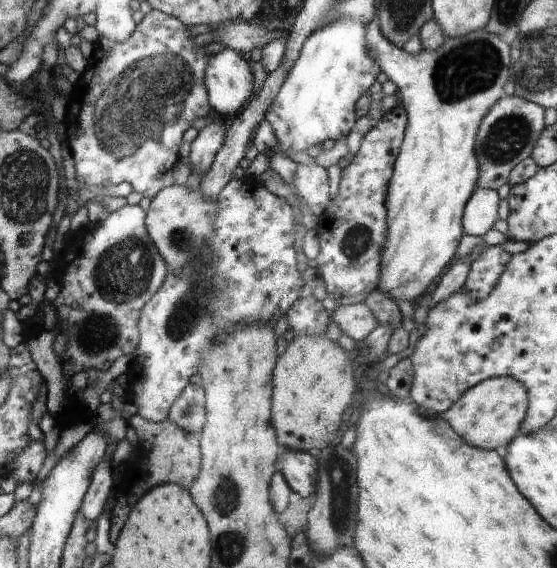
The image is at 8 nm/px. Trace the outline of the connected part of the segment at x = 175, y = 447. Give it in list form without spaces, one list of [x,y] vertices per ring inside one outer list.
[[[138,415],[132,416],[128,425],[131,425],[138,436],[133,453],[128,464],[120,469],[120,477],[116,481],[113,494],[116,498],[116,510],[111,516],[110,540],[116,544],[120,531],[131,516],[132,509],[138,504],[150,489],[166,483],[181,484],[190,488],[201,465],[201,450],[199,438],[192,431],[184,430],[172,419],[166,418],[162,422],[152,422]]]

